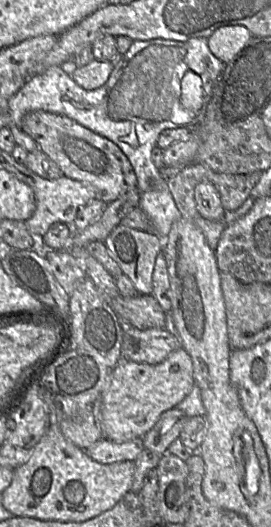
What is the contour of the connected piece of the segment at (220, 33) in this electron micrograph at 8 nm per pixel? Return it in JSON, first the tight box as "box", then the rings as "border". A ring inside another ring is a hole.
{"box":[208,25,252,65],"border":[[[242,25],[222,26],[208,37],[208,46],[212,54],[227,65],[252,36],[251,32]]]}

